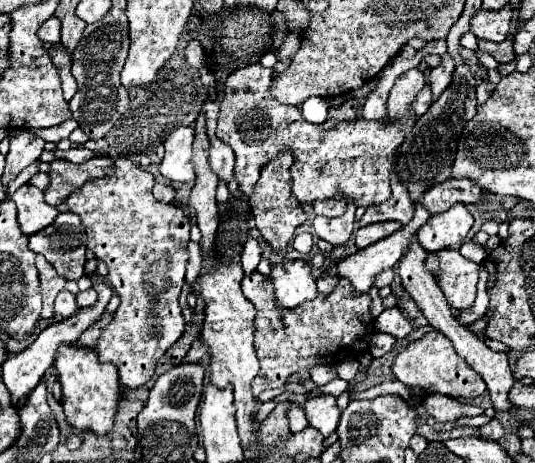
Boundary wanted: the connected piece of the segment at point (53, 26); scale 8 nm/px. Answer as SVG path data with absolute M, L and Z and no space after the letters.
M49 17L37 31L39 39L45 43L59 43L59 33L61 33L61 21L57 17Z

